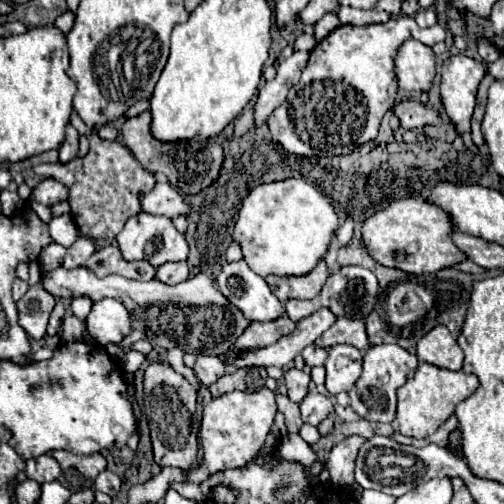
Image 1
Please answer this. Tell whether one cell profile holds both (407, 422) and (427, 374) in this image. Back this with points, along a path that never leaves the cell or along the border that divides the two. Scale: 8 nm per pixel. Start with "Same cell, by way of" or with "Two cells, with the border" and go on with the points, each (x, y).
Same cell, by way of (424, 400)

